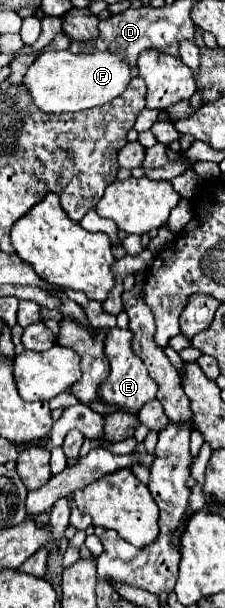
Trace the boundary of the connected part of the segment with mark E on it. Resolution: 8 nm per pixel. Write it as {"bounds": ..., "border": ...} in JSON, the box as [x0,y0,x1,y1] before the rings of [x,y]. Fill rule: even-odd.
{"bounds":[97,328,157,414],"border":[[[111,328],[109,330],[107,340],[105,340],[105,356],[111,364],[111,374],[107,376],[107,380],[97,390],[97,396],[103,404],[113,404],[119,410],[137,414],[149,400],[155,398],[157,384],[145,372],[145,364],[141,362],[141,358],[131,350],[131,336],[133,334],[129,330],[121,330],[121,328]]]}

